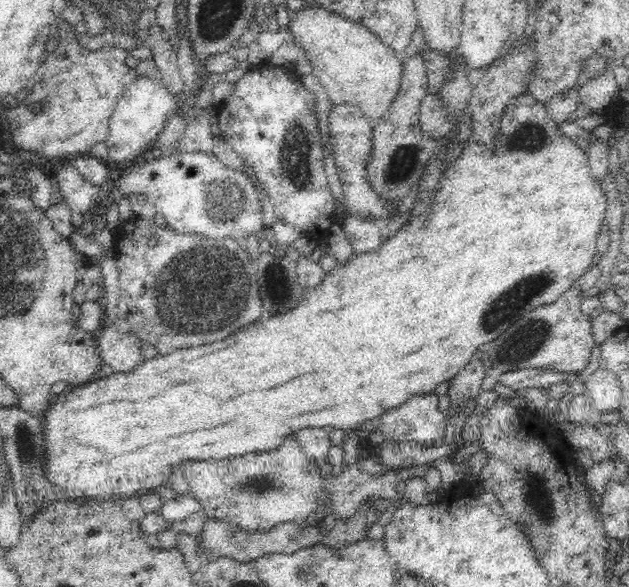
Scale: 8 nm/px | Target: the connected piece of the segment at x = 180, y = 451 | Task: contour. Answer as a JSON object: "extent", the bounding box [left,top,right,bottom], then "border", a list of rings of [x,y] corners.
{"extent":[42,91,607,504],"border":[[[528,91],[521,93],[521,95],[515,97],[513,100],[509,101],[505,111],[502,115],[501,127],[492,148],[487,148],[485,144],[481,142],[472,141],[461,154],[461,157],[453,163],[453,165],[444,173],[440,184],[434,191],[434,196],[432,199],[432,204],[430,205],[430,214],[419,214],[418,216],[411,216],[408,222],[405,222],[403,226],[393,235],[391,238],[385,238],[384,242],[378,247],[377,250],[371,250],[369,252],[361,252],[360,254],[353,253],[353,255],[342,264],[337,264],[334,269],[326,272],[323,281],[312,288],[305,288],[302,295],[303,299],[297,303],[297,307],[285,311],[285,313],[277,313],[277,315],[271,315],[267,321],[255,321],[243,329],[239,329],[237,333],[225,337],[223,341],[217,341],[217,343],[211,343],[211,345],[201,345],[201,347],[189,347],[189,349],[175,349],[173,353],[167,353],[167,355],[157,354],[151,359],[145,359],[141,363],[138,363],[130,372],[127,373],[115,373],[105,377],[94,377],[93,380],[87,382],[83,385],[78,385],[75,387],[69,387],[65,389],[64,392],[53,396],[53,402],[49,406],[49,409],[44,413],[42,418],[43,427],[42,437],[45,439],[43,447],[44,451],[44,476],[47,477],[47,481],[50,483],[50,489],[52,489],[53,494],[59,493],[67,499],[71,499],[71,502],[75,504],[81,504],[82,502],[107,502],[108,500],[125,500],[128,498],[136,498],[136,496],[141,495],[151,495],[155,494],[157,487],[159,485],[169,485],[171,483],[171,467],[177,467],[181,465],[183,461],[207,461],[207,459],[229,459],[229,457],[239,457],[239,455],[245,455],[245,453],[263,453],[263,451],[269,451],[269,449],[277,449],[283,439],[287,439],[289,435],[297,433],[299,429],[307,429],[307,427],[331,427],[331,429],[358,429],[360,430],[361,425],[365,421],[375,419],[379,417],[381,413],[385,413],[387,409],[393,409],[399,405],[403,405],[407,399],[415,395],[421,394],[433,394],[437,385],[443,383],[443,381],[450,380],[454,375],[457,375],[461,370],[465,369],[466,365],[472,360],[473,357],[480,354],[479,347],[487,342],[492,342],[497,339],[514,321],[517,321],[517,317],[521,317],[523,313],[527,313],[529,309],[535,309],[537,305],[550,305],[560,299],[560,295],[565,293],[575,281],[579,279],[586,271],[591,267],[592,261],[598,257],[597,251],[597,236],[599,233],[599,227],[601,224],[605,223],[605,211],[607,209],[607,200],[603,188],[598,184],[598,181],[594,181],[592,178],[589,168],[589,157],[585,150],[586,146],[583,143],[575,143],[574,138],[569,138],[565,136],[556,125],[556,121],[548,114],[546,109],[546,104],[539,102],[539,100],[534,99]]]}

